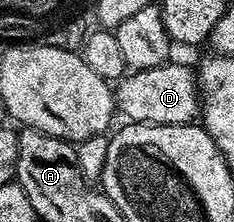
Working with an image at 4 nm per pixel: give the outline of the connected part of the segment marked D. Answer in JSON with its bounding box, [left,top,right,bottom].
[115,63,199,125]

